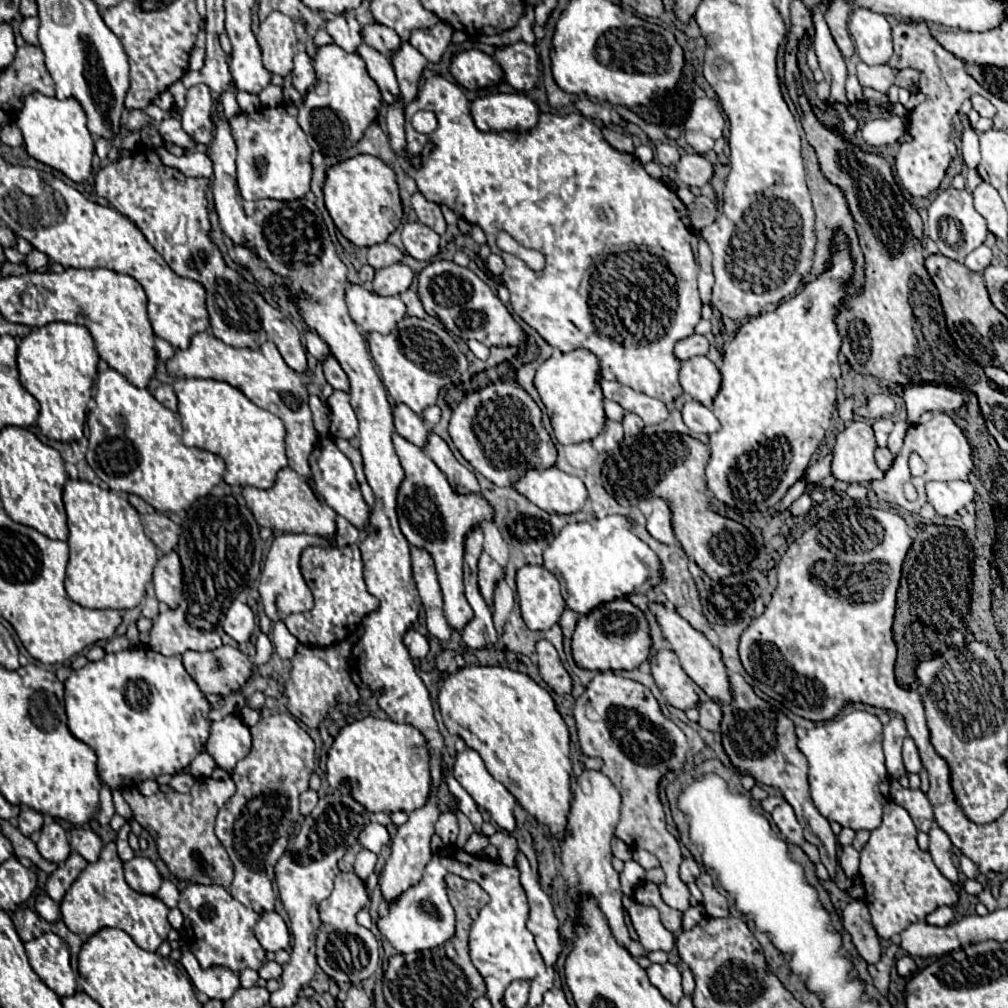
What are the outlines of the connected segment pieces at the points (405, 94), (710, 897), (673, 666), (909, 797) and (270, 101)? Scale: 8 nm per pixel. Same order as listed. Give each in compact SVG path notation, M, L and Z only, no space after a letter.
M403 43L395 55L391 55L391 63L395 67L395 75L401 87L403 103L415 101L419 91L419 79L423 69L427 67L427 59L409 43Z
M705 871L697 879L697 885L703 893L703 907L705 907L707 915L709 917L727 917L729 915L727 899L713 887L713 879Z
M669 649L659 651L651 659L651 671L657 687L673 707L687 711L699 705L697 687L681 669L681 663L673 651Z
M891 781L891 799L907 809L917 831L929 831L933 827L933 809L927 795L921 789L905 789L899 781Z
M269 85L269 87L265 87L265 89L259 93L259 99L261 99L261 103L267 105L267 107L279 105L281 99L283 99L283 87L279 87L279 85Z

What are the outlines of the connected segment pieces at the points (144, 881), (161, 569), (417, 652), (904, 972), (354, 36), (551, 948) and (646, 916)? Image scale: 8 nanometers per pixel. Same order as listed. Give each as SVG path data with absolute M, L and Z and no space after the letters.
M133 857L131 861L123 863L125 881L131 889L147 895L157 895L161 887L161 875L157 867L147 857Z
M175 551L159 557L153 571L153 585L155 585L157 599L161 603L167 603L169 607L177 607L179 597L181 597L183 571L181 571L181 561Z
M407 629L405 637L403 637L403 643L409 651L409 655L413 659L423 659L427 653L429 653L429 643L427 643L427 637L421 635L419 631L415 629Z
M903 955L903 957L897 961L897 973L899 973L901 977L911 977L915 971L917 971L917 965L915 965L915 961L913 961L909 955Z
M333 15L333 17L329 17L325 29L333 37L333 41L341 49L345 49L347 53L357 53L357 47L363 43L361 25L357 23L355 17L345 17L343 19L341 15Z
M525 855L517 857L517 867L521 873L521 885L525 889L527 903L529 903L527 929L533 933L545 965L553 967L561 953L561 941L559 941L559 929L557 929L557 919L553 913L551 899L545 895L539 881L533 877Z
M633 903L629 907L629 917L631 917L631 923L633 923L635 931L637 931L639 943L643 945L645 953L651 953L651 951L657 951L657 949L669 953L673 949L675 937L673 937L673 933L669 933L661 925L657 909Z

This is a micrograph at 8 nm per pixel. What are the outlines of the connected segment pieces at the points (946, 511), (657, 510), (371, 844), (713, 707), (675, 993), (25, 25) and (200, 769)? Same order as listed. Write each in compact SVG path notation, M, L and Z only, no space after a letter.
M947 481L947 483L927 483L929 503L939 515L955 515L961 507L973 501L975 489L969 481Z
M653 497L653 513L647 519L647 531L661 543L671 545L677 541L671 523L671 507L661 497Z
M369 823L363 827L363 831L359 833L359 843L361 847L373 851L373 853L379 853L383 845L389 843L389 833L383 825L379 823Z
M711 699L705 701L705 703L701 703L699 705L699 715L701 715L699 725L703 729L713 731L713 733L719 731L719 725L721 725L721 707L719 707L719 703L715 703Z
M651 963L647 967L647 975L653 987L657 987L661 991L661 995L671 1003L677 1005L679 999L683 997L683 989L681 989L681 973L677 971L677 967L673 963L665 963L665 965L657 965Z
M27 17L21 23L21 35L29 45L39 45L37 41L37 29L39 29L39 17Z
M201 751L193 761L191 761L191 775L195 777L209 777L213 773L213 769L217 767L217 763L213 761L213 757L207 751Z

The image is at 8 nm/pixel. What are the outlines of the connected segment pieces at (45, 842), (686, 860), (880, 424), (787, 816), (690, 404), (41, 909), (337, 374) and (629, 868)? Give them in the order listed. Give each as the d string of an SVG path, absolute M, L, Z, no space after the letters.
M47 823L47 825L43 825L41 831L39 831L37 849L39 849L39 853L47 861L63 863L69 857L69 853L71 853L65 829L59 823Z
M689 855L689 857L683 857L683 863L681 863L681 879L685 883L689 881L695 881L699 877L699 865L697 861Z
M879 419L879 421L873 423L873 431L879 447L885 447L887 445L889 433L891 433L893 426L894 423L891 419Z
M789 803L777 805L777 807L773 809L771 817L773 817L777 829L781 831L781 835L783 835L789 843L793 843L793 845L803 845L803 843L805 843L805 839L803 839L803 829L801 829L801 825L799 825L799 821L797 821L797 817L795 817L795 811L793 811L793 807L791 807Z
M687 401L681 413L683 413L685 425L691 431L695 431L695 433L707 433L707 435L711 435L711 433L715 433L721 427L717 417L713 415L713 411L707 409L705 405L697 403L697 401Z
M45 893L37 895L37 899L35 899L35 911L37 911L45 921L49 921L49 923L53 923L53 921L59 919L59 905L57 905L49 895L45 895Z
M333 355L325 357L325 361L323 361L323 373L325 373L327 381L333 385L333 389L349 391L349 379L347 379L345 371L341 369L341 365L337 363L337 359Z
M633 859L625 863L625 869L621 873L621 891L631 897L633 895L633 889L637 889L637 885L641 885L645 881L645 869L635 863Z

